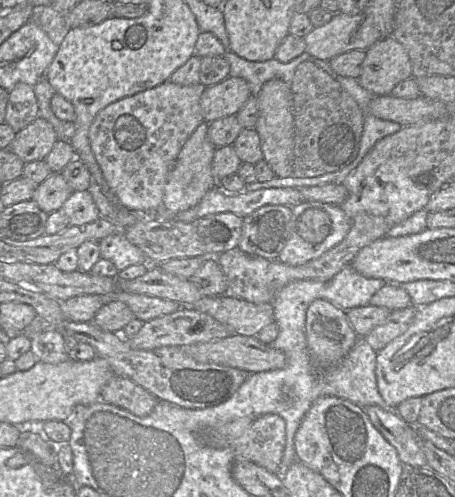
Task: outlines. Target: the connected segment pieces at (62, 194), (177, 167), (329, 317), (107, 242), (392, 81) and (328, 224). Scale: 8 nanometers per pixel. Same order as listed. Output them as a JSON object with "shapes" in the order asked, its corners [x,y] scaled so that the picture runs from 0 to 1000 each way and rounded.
{"shapes":[[[[134,346],[112,348],[88,368],[68,402],[103,431],[127,425],[160,388]]],[[[446,243],[409,284],[371,346],[356,408],[356,421],[369,433],[385,435],[426,416],[457,384],[477,376],[464,340],[475,296],[462,286],[455,268],[457,247]]],[[[714,602],[679,614],[670,664],[679,710],[705,740],[741,732],[789,680],[760,626]]],[[[268,471],[235,475],[215,489],[222,519],[246,527],[262,545],[323,529],[314,507]]],[[[862,70],[804,99],[789,167],[822,193],[853,191],[881,163],[905,155],[905,131],[886,91]]],[[[664,404],[642,414],[637,467],[611,523],[640,535],[657,535],[701,519],[743,493],[771,459],[774,443],[745,412]]]]}

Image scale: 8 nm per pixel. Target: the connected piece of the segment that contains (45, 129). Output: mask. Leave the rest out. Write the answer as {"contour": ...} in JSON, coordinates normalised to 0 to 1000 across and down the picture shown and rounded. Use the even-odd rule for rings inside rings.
{"contour":[[[90,235],[35,268],[18,298],[53,328],[97,322],[130,276],[114,252]]]}

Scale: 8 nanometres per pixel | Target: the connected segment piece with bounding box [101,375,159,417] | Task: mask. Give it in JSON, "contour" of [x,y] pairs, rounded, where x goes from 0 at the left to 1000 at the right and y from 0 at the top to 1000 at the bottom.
{"contour":[[[257,755],[226,779],[222,805],[308,839],[327,835],[349,807],[301,771]]]}

